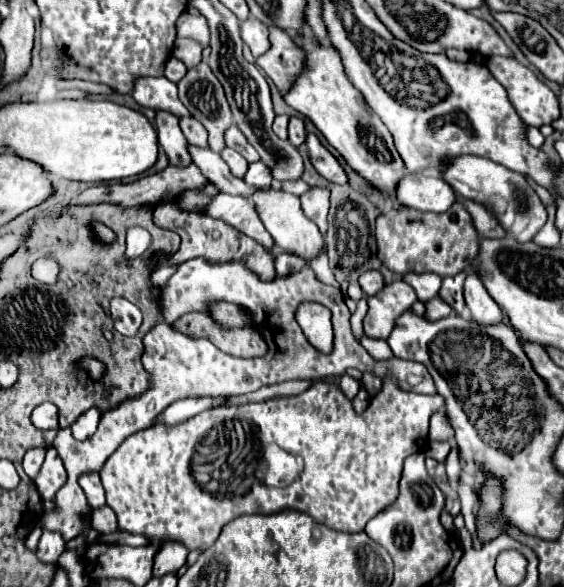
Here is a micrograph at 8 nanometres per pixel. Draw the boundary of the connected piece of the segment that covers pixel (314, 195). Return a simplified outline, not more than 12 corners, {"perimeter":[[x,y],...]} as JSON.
{"perimeter":[[310,187],[302,209],[322,233],[328,223],[328,189]]}

